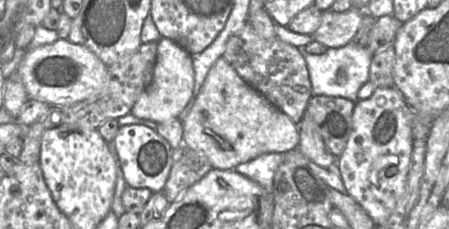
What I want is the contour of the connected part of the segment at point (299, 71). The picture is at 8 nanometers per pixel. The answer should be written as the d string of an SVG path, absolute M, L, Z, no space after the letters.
M246 22L228 39L223 58L267 101L286 114L295 124L300 122L313 94L306 62L297 47L277 37L265 39Z

